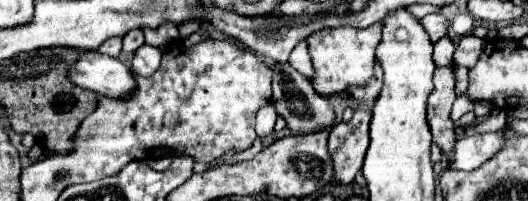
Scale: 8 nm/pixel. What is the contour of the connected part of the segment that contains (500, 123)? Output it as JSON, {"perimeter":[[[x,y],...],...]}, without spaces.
{"perimeter":[[[497,107],[490,115],[476,126],[465,128],[464,135],[471,136],[478,133],[495,132],[505,128],[507,124],[507,113]]]}

